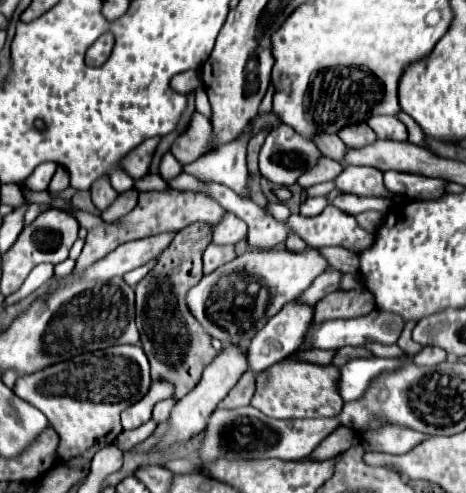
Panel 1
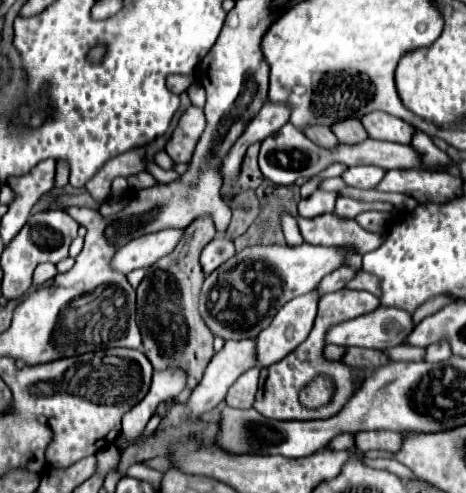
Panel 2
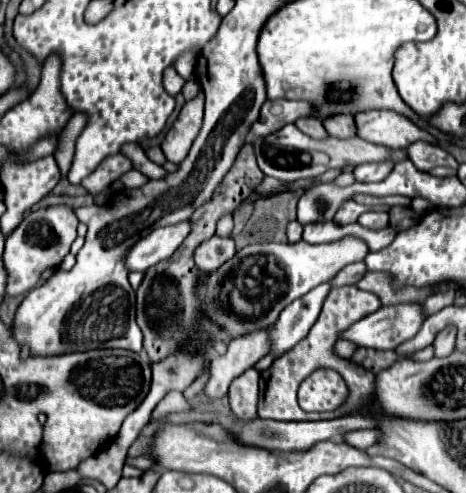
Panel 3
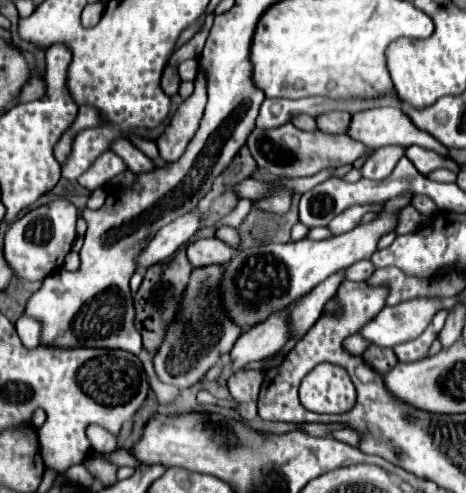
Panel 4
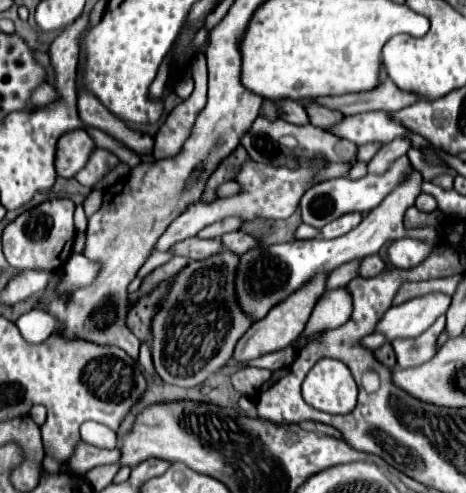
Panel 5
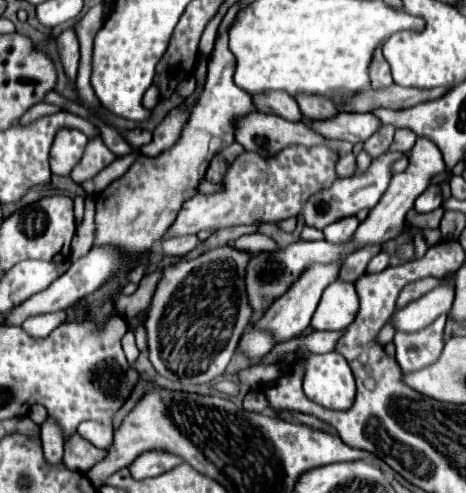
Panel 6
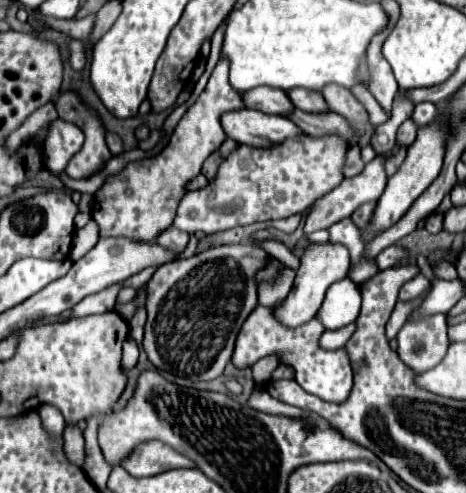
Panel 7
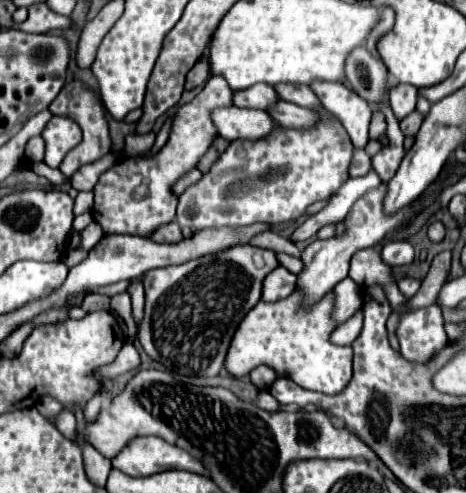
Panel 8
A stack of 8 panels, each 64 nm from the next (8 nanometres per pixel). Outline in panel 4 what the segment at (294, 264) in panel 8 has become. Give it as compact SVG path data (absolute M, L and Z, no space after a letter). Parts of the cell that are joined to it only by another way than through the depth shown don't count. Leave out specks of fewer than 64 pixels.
M220 228L218 232L216 232L216 236L218 238L222 238L222 240L232 240L232 244L228 244L228 246L232 246L236 252L240 252L240 234L238 234L238 230L236 228Z

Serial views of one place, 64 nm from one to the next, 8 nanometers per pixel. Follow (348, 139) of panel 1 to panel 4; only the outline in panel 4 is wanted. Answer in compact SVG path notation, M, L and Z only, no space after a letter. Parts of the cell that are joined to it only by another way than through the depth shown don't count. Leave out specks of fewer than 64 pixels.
M326 112L314 118L318 130L326 134L346 134L348 124L350 124L350 114L348 112Z

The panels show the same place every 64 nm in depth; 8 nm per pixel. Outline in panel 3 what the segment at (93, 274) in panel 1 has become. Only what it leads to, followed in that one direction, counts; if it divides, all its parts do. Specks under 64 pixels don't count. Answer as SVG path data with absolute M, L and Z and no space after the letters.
M184 220L174 226L162 226L150 232L128 250L126 256L128 270L144 272L150 266L158 264L160 260L166 260L186 240L188 232L190 232L190 220Z

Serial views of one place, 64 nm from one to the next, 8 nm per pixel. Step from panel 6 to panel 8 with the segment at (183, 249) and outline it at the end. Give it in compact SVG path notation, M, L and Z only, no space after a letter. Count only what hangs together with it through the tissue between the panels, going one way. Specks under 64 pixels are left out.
M168 222L160 228L156 228L152 234L150 234L150 240L154 242L166 242L166 244L174 244L174 242L180 242L182 240L182 232L180 232L180 226L176 222Z

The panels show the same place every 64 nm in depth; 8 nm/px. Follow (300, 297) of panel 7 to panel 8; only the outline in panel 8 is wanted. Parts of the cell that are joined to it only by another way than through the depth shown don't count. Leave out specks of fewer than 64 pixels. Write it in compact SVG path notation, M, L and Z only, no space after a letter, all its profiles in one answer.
M380 184L376 192L368 192L368 196L362 196L354 206L352 212L344 218L344 232L340 236L332 236L328 240L314 240L304 252L302 252L302 262L304 270L298 274L298 286L306 294L306 302L316 302L320 300L326 292L330 292L340 280L348 276L348 262L354 252L360 248L370 248L378 244L388 232L396 230L396 224L404 224L404 216L412 212L412 208L404 208L400 216L384 216L384 192L388 192L386 184Z

